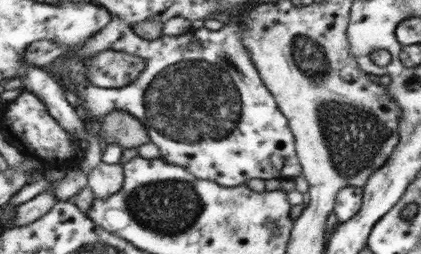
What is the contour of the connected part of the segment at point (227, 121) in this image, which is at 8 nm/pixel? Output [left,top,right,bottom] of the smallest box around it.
[63,17,302,187]

